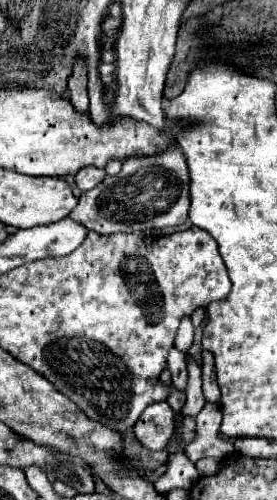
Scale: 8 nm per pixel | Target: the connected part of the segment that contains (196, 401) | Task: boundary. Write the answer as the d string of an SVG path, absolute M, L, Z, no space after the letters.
M187 354L187 372L189 372L187 388L185 388L187 402L185 402L185 406L183 406L181 412L185 416L197 416L201 412L201 408L205 406L203 392L201 392L201 366L189 354Z

